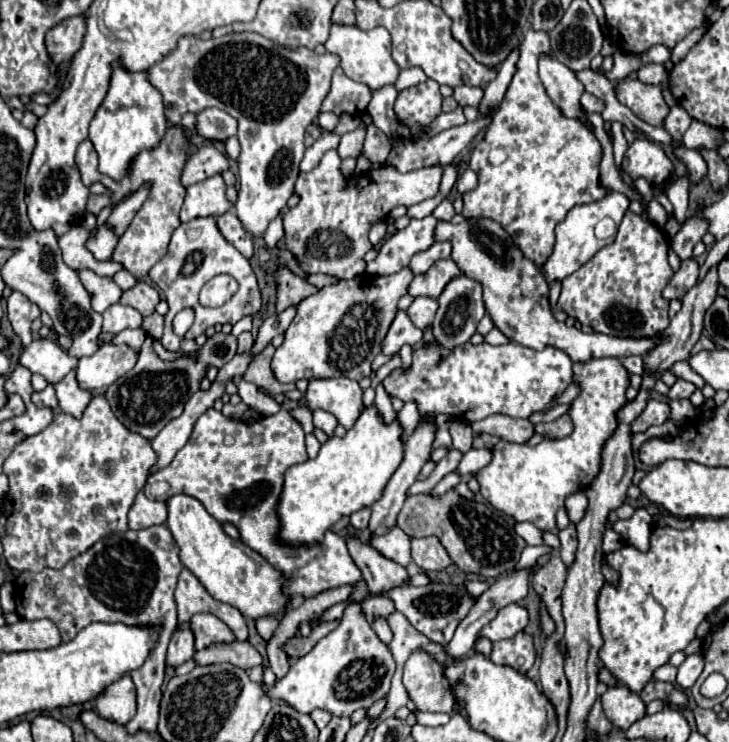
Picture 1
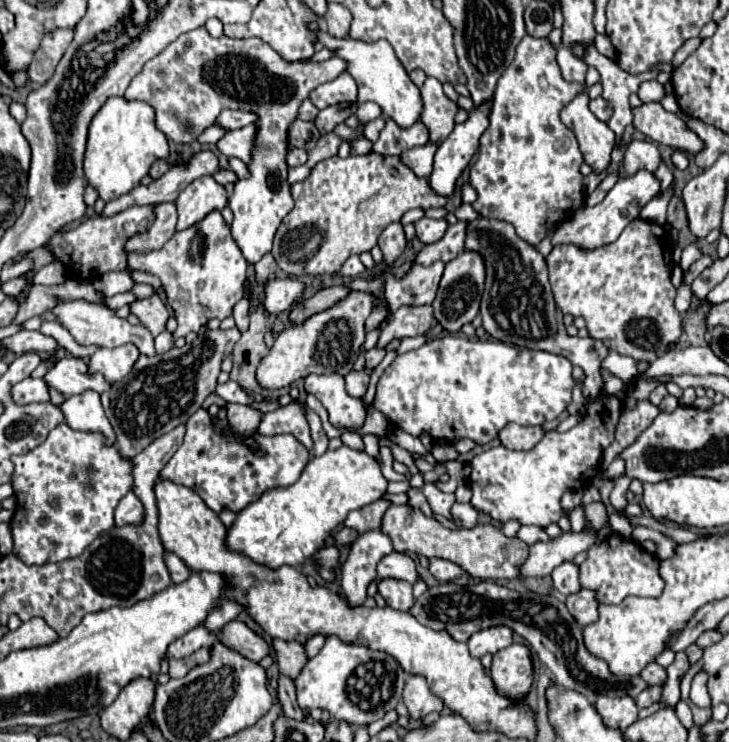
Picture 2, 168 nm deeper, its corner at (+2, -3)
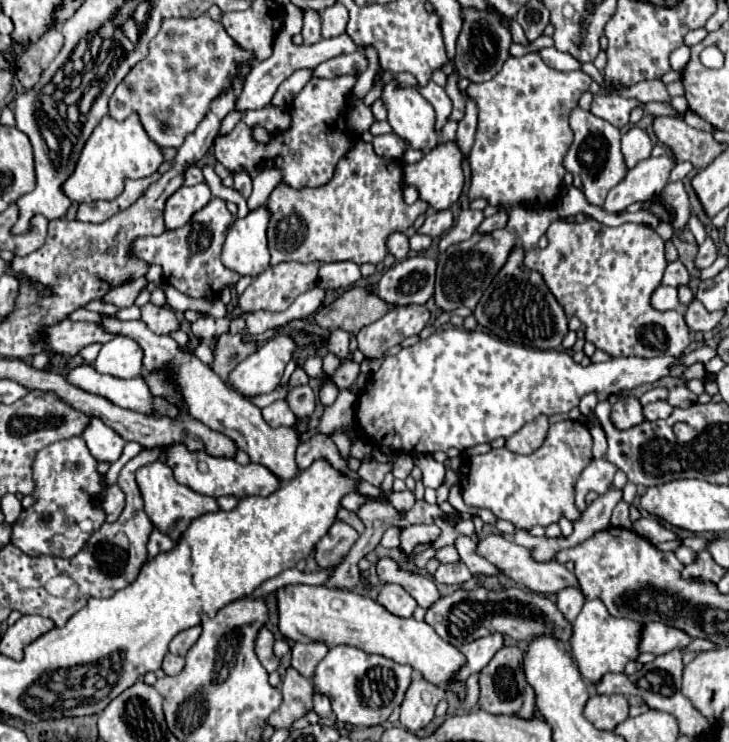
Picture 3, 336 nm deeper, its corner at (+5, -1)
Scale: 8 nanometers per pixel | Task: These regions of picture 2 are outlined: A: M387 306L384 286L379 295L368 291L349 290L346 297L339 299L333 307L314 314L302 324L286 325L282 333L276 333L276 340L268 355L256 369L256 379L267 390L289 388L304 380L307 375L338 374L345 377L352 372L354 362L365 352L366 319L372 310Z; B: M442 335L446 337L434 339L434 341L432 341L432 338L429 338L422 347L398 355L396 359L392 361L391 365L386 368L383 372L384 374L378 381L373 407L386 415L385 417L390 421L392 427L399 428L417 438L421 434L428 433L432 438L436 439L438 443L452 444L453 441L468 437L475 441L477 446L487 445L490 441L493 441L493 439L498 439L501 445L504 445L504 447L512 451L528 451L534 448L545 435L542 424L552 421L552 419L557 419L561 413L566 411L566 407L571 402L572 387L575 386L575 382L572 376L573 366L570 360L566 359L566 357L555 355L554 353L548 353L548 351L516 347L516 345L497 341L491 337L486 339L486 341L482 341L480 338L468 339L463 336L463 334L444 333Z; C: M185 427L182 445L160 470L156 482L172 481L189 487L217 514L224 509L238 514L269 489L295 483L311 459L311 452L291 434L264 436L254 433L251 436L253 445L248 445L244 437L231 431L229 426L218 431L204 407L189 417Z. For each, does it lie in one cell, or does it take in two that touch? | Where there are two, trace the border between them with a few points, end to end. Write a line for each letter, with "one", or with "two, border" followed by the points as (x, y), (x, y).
A: one
B: two, border (541, 426), (526, 426), (515, 422), (508, 422), (497, 433), (497, 438)
C: one

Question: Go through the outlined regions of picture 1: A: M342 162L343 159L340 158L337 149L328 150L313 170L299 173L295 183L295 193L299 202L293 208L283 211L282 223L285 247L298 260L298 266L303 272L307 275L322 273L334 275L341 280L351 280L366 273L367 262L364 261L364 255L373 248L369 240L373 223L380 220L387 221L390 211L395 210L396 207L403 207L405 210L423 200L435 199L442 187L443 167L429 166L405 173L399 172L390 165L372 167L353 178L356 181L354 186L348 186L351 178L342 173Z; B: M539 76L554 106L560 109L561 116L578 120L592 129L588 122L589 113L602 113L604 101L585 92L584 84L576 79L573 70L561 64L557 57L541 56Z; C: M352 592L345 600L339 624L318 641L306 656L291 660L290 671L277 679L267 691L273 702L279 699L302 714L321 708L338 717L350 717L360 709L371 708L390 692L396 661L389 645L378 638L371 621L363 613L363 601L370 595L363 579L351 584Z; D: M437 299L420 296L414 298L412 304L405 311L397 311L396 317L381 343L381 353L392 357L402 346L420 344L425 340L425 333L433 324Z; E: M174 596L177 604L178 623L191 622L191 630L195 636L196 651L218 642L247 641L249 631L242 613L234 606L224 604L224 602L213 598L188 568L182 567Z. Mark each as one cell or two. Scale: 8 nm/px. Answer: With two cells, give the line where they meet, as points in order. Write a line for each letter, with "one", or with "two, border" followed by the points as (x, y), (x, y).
A: one
B: two, border (584, 91), (579, 98), (579, 103), (589, 112)
C: one
D: two, border (405, 311), (407, 317), (425, 332)
E: two, border (188, 620), (196, 613), (211, 613), (219, 617), (229, 627), (237, 640)

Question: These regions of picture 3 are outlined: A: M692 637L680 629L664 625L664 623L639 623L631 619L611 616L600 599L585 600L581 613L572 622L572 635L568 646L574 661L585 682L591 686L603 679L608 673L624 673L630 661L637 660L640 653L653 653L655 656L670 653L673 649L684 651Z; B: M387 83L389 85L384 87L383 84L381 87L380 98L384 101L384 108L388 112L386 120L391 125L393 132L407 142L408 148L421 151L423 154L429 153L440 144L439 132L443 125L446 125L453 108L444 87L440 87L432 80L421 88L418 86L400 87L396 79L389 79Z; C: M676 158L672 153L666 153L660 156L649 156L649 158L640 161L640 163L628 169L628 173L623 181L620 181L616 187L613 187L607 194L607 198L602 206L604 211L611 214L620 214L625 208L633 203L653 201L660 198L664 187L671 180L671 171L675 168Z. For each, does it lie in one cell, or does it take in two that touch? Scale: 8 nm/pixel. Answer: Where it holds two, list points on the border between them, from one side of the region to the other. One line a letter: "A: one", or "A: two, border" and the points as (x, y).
A: two, border (642, 624), (638, 640), (638, 650), (640, 652)
B: two, border (418, 88), (418, 92), (434, 110), (434, 127), (438, 132)
C: one

